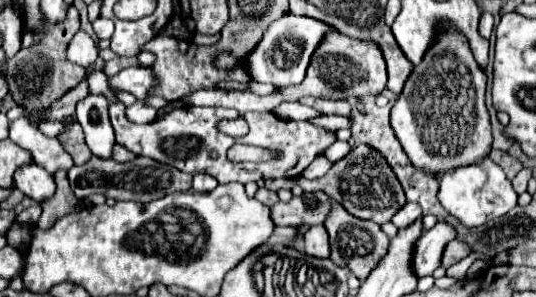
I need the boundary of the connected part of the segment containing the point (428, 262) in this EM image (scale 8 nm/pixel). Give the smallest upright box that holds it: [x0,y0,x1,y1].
[411,224,455,278]

